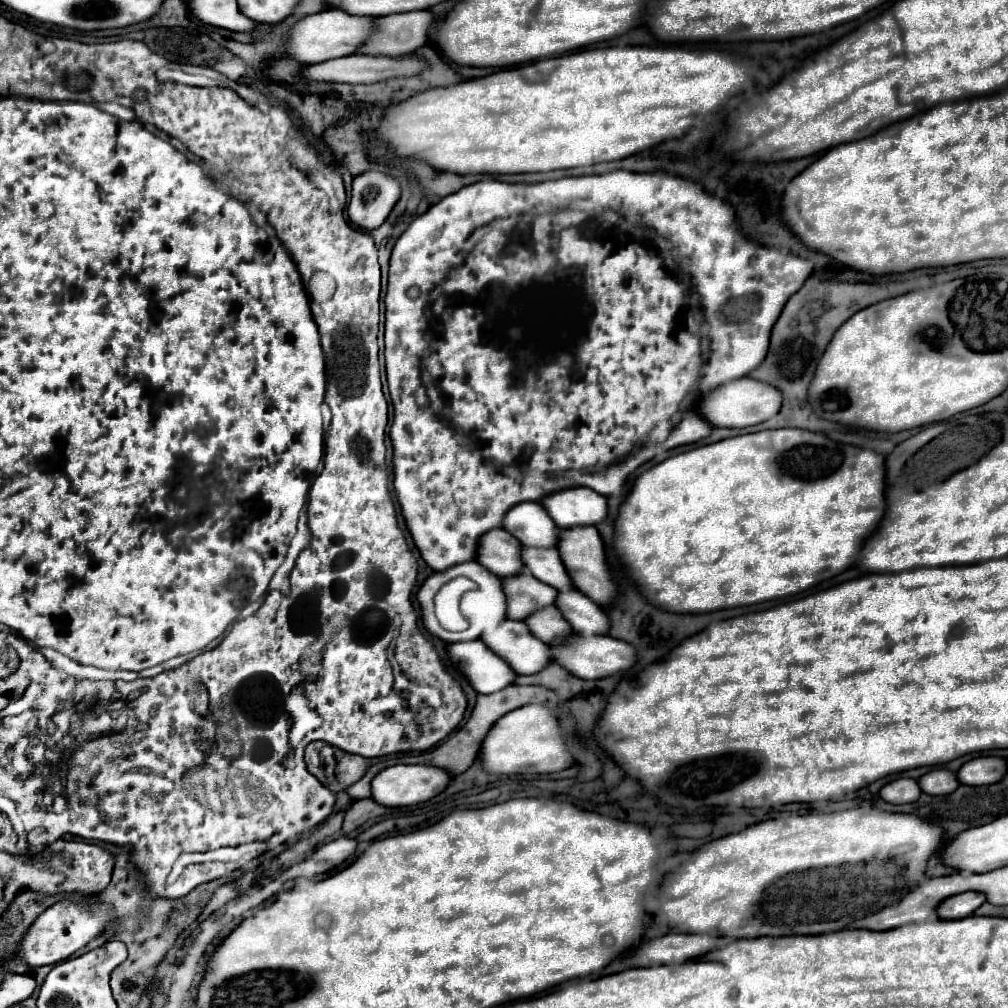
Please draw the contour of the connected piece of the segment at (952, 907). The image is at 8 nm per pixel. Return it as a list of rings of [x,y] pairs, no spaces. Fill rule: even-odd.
[[[964,892],[948,898],[944,906],[940,906],[940,918],[942,920],[958,920],[974,914],[976,908],[980,908],[986,902],[984,894],[980,892]]]

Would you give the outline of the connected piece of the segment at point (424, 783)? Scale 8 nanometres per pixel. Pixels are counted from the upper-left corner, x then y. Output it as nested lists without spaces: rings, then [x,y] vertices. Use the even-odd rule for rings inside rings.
[[[414,764],[414,766],[390,766],[384,772],[380,772],[374,780],[372,780],[372,798],[382,804],[382,806],[390,806],[390,808],[400,808],[400,806],[414,806],[420,802],[426,802],[434,796],[438,796],[450,782],[452,782],[452,774],[446,770],[438,770],[436,766],[424,766],[424,764]]]

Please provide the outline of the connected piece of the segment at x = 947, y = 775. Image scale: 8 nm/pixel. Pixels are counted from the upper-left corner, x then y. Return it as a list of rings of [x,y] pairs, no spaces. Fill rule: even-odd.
[[[948,768],[930,770],[930,772],[926,772],[918,782],[920,782],[922,792],[932,794],[932,796],[952,794],[952,792],[960,786],[960,782],[958,782],[958,778],[956,778],[956,772],[952,772],[952,770],[948,770]]]

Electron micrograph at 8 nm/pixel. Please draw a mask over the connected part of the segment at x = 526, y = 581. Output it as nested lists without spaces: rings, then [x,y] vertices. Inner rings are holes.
[[[524,572],[516,578],[504,578],[504,592],[508,598],[508,618],[524,620],[530,614],[554,606],[558,590],[532,578],[532,574]]]

